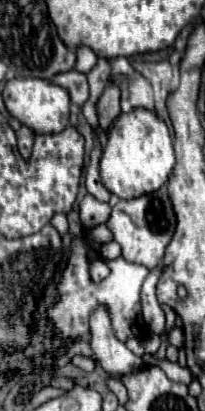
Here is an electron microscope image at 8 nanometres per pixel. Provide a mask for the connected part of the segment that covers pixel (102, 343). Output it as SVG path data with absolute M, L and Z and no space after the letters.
M100 305L92 315L90 315L90 345L92 353L96 355L96 361L108 375L126 375L130 371L142 369L144 361L134 355L114 333L110 315L106 305Z

